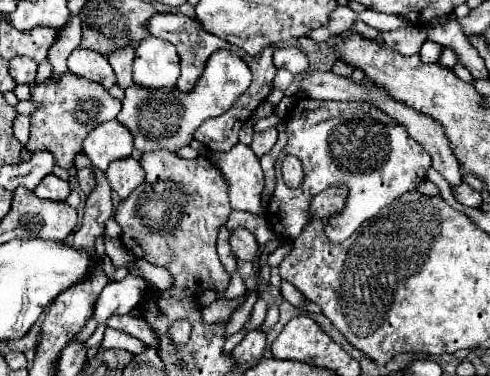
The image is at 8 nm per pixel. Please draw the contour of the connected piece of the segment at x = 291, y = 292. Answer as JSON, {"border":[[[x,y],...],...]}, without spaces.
{"border":[[[282,280],[281,294],[293,306],[303,309],[305,298],[304,296],[288,281]]]}

